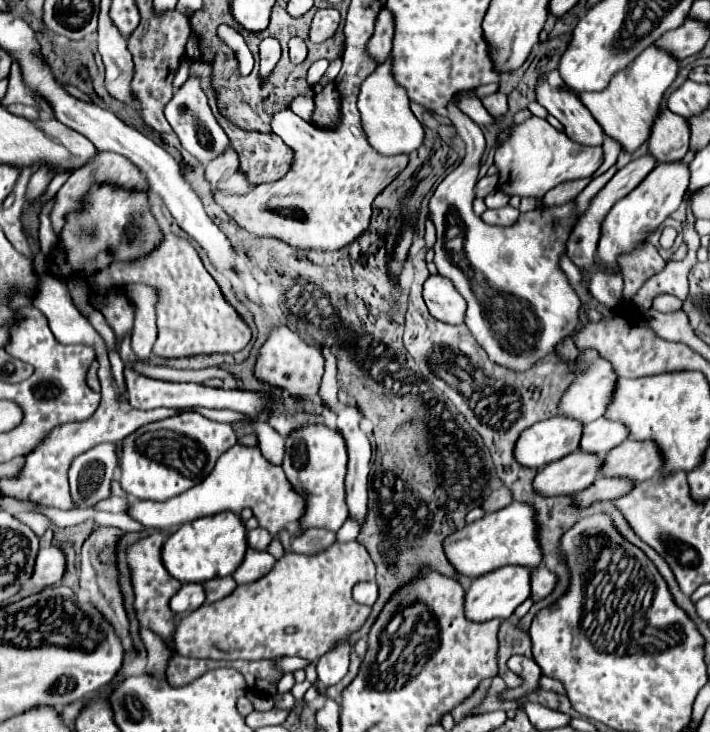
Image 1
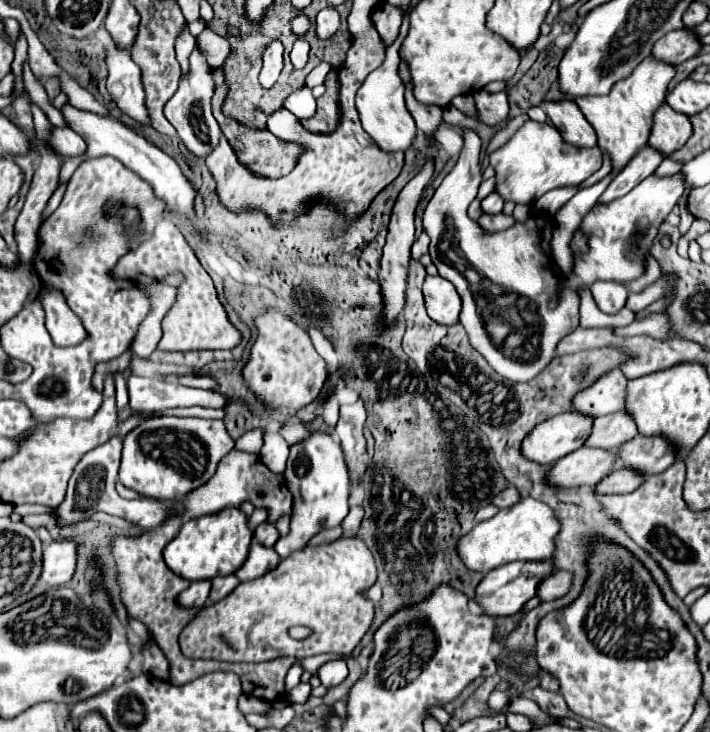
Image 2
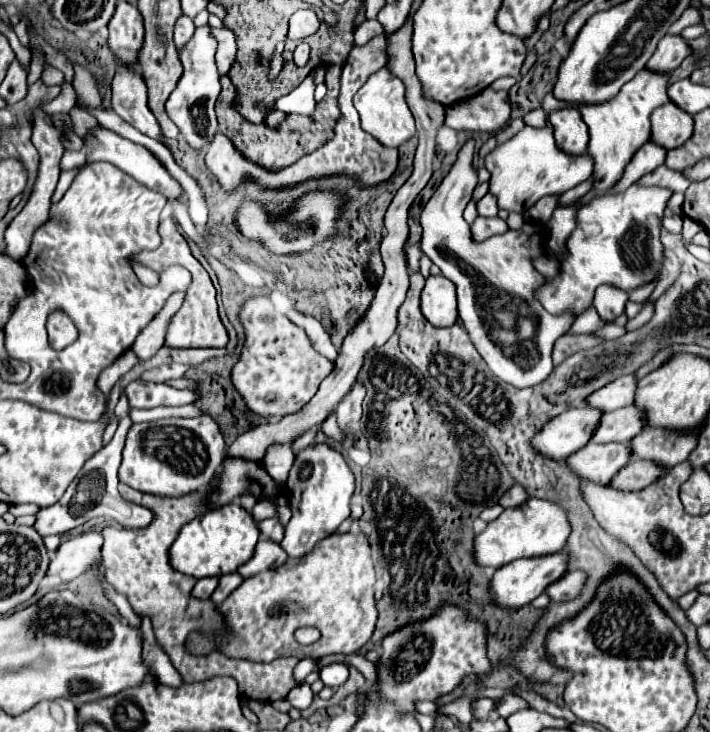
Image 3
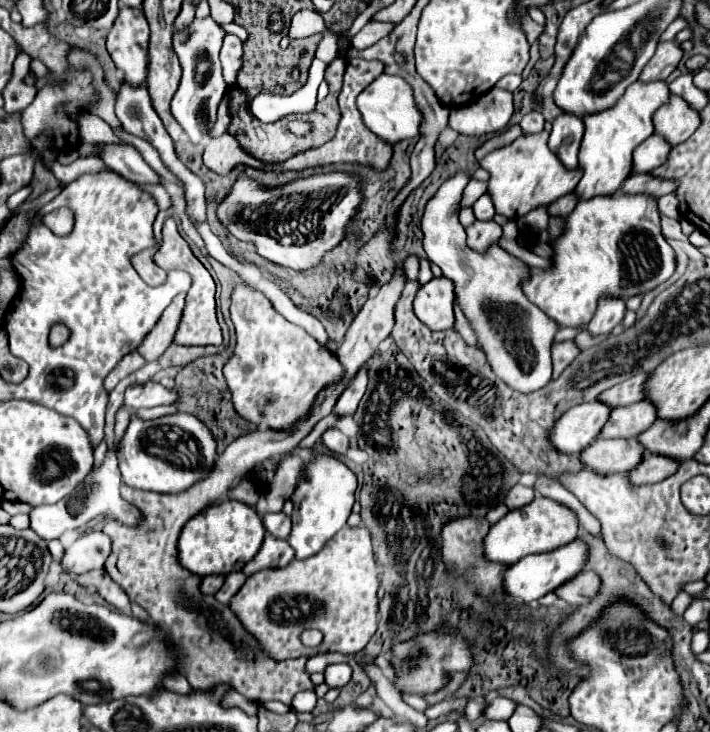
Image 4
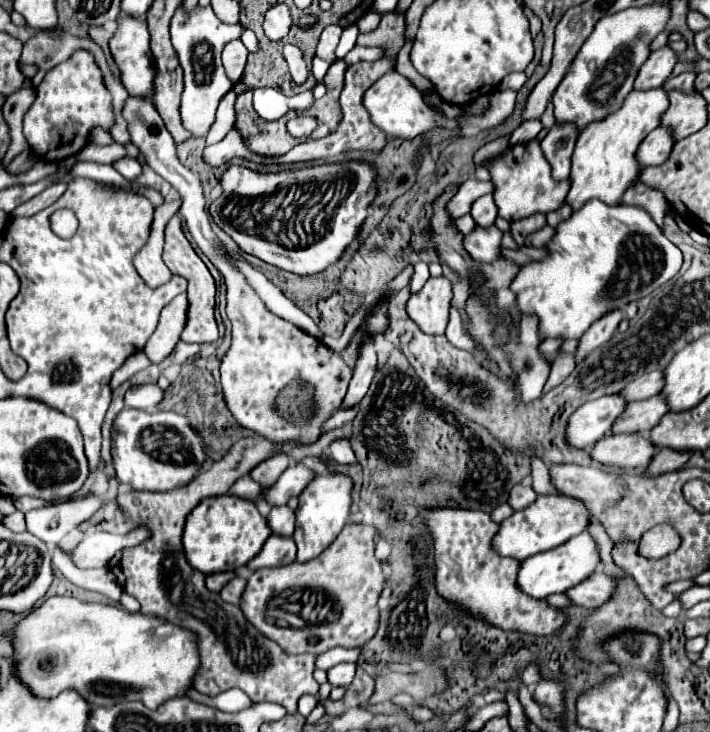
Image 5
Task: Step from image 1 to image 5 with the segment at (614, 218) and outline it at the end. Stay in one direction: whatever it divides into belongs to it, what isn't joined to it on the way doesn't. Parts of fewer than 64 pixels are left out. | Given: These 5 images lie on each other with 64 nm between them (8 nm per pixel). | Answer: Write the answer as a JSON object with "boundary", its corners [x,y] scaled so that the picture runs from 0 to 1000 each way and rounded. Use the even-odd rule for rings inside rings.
{"boundary":[[[828,273],[817,287],[806,290],[800,301],[789,303],[769,339],[772,352],[735,363],[721,385],[721,396],[730,404],[730,421],[721,423],[721,432],[727,432],[727,426],[755,429],[766,462],[817,462],[834,437],[842,437],[862,421],[879,421],[885,413],[918,402],[935,385],[949,380],[961,363],[958,342],[932,320],[930,309],[907,284],[887,279],[859,281],[848,273]]]}

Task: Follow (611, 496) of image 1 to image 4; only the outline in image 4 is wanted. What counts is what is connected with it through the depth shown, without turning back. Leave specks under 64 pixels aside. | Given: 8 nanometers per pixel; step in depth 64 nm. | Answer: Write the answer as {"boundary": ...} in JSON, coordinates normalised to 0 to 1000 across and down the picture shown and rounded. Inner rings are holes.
{"boundary":[[[907,617],[904,631],[885,645],[885,658],[893,664],[921,661],[921,658],[935,656],[938,650],[946,650],[946,645],[952,645],[952,639],[955,639],[952,628],[938,628],[938,623],[924,623],[924,620]]]}

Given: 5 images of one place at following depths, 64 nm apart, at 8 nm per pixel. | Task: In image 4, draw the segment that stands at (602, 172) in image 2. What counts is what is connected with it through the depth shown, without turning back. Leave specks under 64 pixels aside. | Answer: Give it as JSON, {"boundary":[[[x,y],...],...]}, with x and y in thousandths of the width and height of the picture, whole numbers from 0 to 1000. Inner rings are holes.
{"boundary":[[[803,262],[803,265],[797,265],[797,268],[792,268],[789,273],[780,273],[780,276],[775,279],[775,295],[800,295],[800,290],[803,290],[814,276],[817,276],[817,273],[814,273],[814,265]]]}

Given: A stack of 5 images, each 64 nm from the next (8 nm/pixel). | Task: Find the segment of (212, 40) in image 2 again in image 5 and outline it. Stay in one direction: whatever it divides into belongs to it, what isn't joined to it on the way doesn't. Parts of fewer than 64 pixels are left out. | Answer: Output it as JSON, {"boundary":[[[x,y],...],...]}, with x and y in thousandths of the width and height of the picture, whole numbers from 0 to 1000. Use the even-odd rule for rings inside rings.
{"boundary":[[[338,53],[321,57],[314,66],[311,74],[313,87],[320,105],[325,111],[338,109],[338,104],[344,98],[346,77],[349,77],[349,68],[346,68],[346,63],[344,63]]]}

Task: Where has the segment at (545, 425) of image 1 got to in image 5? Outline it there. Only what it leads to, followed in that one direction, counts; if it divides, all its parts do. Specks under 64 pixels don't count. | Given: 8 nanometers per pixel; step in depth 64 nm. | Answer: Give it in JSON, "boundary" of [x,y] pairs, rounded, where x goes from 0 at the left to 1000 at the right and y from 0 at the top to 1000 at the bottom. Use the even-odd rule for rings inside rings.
{"boundary":[[[868,538],[848,541],[842,546],[820,552],[800,571],[797,596],[794,596],[797,607],[820,615],[825,609],[839,607],[839,601],[845,601],[859,587],[859,582],[865,579],[870,566],[879,560],[879,555],[882,549]]]}

